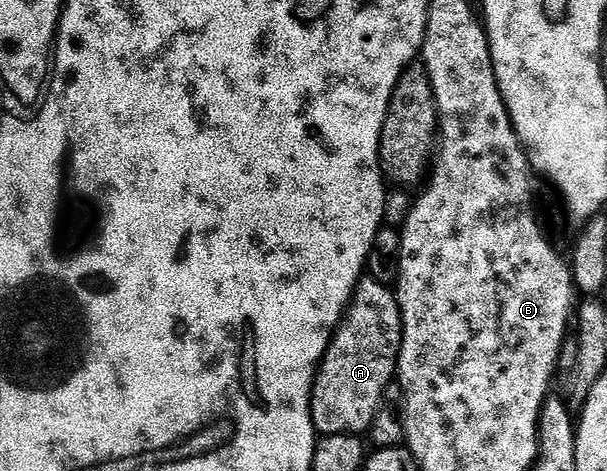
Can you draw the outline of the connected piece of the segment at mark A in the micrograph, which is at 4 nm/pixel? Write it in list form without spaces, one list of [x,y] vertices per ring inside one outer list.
[[[362,277],[353,290],[352,300],[337,330],[333,332],[321,366],[317,368],[317,378],[313,381],[313,396],[309,398],[309,408],[313,414],[313,426],[321,435],[356,435],[368,432],[371,421],[383,406],[381,398],[394,382],[397,374],[397,354],[401,352],[401,307],[396,294],[386,284]]]

